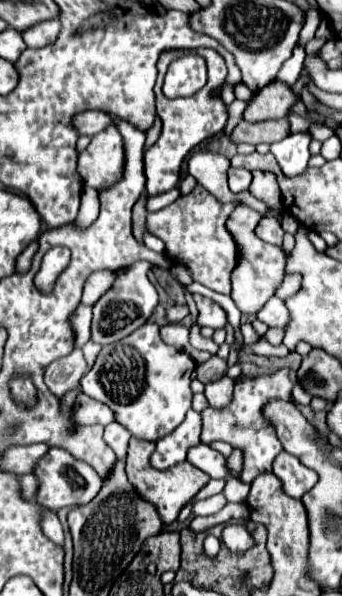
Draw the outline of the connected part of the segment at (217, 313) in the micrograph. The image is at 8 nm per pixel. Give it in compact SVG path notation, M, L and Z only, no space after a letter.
M192 294L192 298L198 308L198 324L200 326L210 326L214 330L226 326L226 312L216 302L212 302L210 298L204 298L200 294Z

